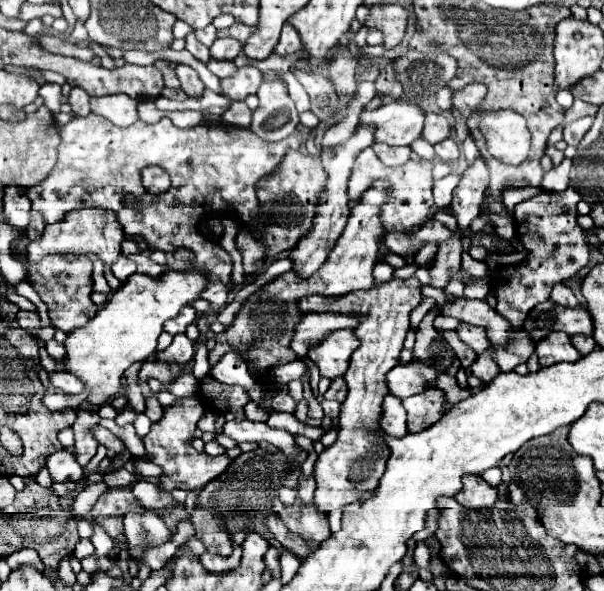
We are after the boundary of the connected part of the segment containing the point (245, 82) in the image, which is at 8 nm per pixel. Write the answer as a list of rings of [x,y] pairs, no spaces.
[[[247,65],[247,67],[239,67],[235,71],[235,75],[223,79],[221,85],[225,89],[225,95],[231,101],[243,101],[247,95],[257,93],[261,79],[263,79],[263,73],[257,67]]]

